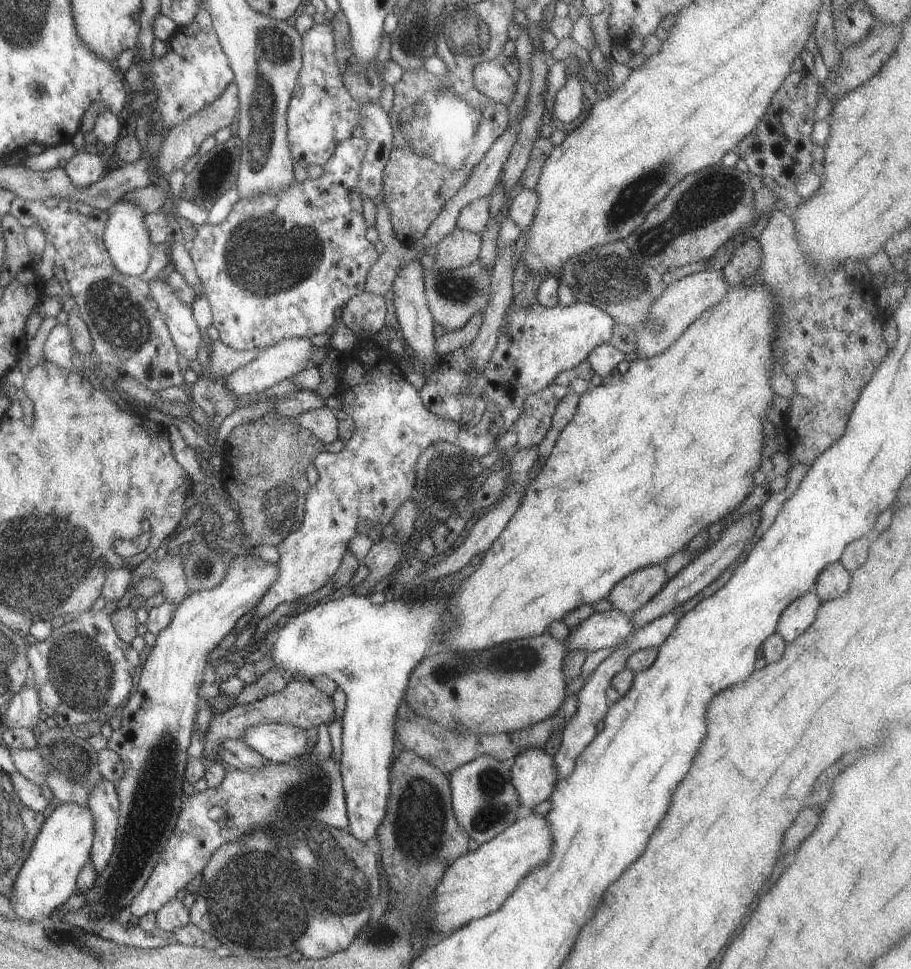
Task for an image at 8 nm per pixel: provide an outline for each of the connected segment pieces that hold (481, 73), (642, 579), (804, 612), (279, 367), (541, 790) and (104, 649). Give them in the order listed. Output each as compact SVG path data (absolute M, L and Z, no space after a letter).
M496 60L479 62L473 68L473 83L484 96L494 102L508 107L514 100L516 91L512 78Z
M664 565L645 566L618 581L607 594L607 600L614 609L631 614L662 590L668 580Z
M813 588L798 595L798 598L787 604L779 614L775 632L780 634L786 643L796 640L798 635L814 622L821 601Z
M292 337L291 339L282 339L271 347L267 347L254 360L251 360L246 366L235 370L229 374L224 385L232 396L244 396L244 394L253 394L263 392L272 385L284 380L291 379L302 369L310 368L308 363L313 360L314 345L318 345L319 341L309 339L308 337Z
M526 747L521 750L511 762L511 781L518 791L519 801L533 809L543 800L549 800L557 783L557 768L554 756L546 753L544 748Z
M104 609L98 612L90 610L76 614L73 621L51 630L51 634L42 641L32 640L28 644L27 659L33 686L39 692L40 706L44 717L54 718L61 728L70 728L72 733L87 739L90 733L78 729L78 724L87 724L94 720L104 720L113 715L114 709L127 702L130 690L134 686L133 673L140 664L140 655L130 644L126 644L115 631L111 615Z

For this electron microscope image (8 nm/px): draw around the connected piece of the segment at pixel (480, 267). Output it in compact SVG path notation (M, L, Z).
M479 258L456 270L423 269L426 300L434 322L454 331L463 328L474 314L484 314L489 303L493 270L485 267Z

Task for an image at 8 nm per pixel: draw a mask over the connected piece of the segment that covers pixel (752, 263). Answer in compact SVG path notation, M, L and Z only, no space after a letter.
M750 238L740 244L735 250L730 262L723 266L721 271L730 287L740 285L742 282L757 271L757 267L762 264L763 250L757 239Z

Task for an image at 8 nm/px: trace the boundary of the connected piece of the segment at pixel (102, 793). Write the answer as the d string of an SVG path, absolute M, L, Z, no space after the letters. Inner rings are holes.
M102 780L90 790L87 802L94 817L93 845L89 859L97 874L110 862L119 823L119 796L114 783Z

